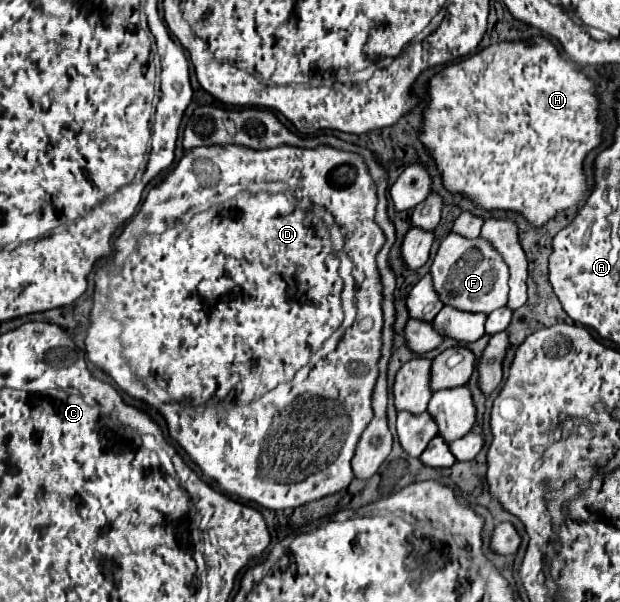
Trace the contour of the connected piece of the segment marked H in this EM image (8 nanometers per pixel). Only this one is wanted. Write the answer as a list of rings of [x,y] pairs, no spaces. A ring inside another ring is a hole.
[[[536,39],[532,43],[498,43],[498,45],[492,45],[484,51],[478,51],[472,57],[466,57],[458,63],[448,65],[440,75],[432,77],[428,93],[430,93],[430,101],[428,101],[428,107],[424,111],[424,129],[422,129],[420,141],[432,151],[436,165],[442,171],[444,185],[450,191],[468,195],[478,207],[488,209],[488,211],[490,209],[520,211],[532,225],[544,225],[556,213],[574,207],[582,199],[582,193],[586,189],[582,161],[588,155],[588,151],[592,151],[596,145],[600,145],[604,125],[600,125],[598,119],[596,119],[598,117],[598,99],[596,99],[596,93],[594,93],[594,83],[588,77],[584,77],[582,73],[574,71],[570,61],[560,59],[556,47],[550,41]]]

